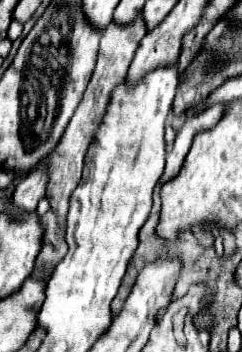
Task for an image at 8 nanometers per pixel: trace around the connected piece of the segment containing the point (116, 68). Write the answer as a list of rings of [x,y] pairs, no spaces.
[[[141,16],[131,26],[113,26],[113,24],[109,24],[103,30],[97,66],[95,66],[91,82],[89,82],[89,86],[87,86],[87,90],[83,94],[83,100],[75,110],[75,118],[71,118],[71,122],[67,124],[67,128],[63,132],[63,138],[59,140],[55,150],[51,150],[51,154],[47,156],[47,176],[49,176],[47,200],[51,202],[51,208],[57,212],[57,218],[59,218],[61,224],[65,224],[67,208],[69,208],[69,196],[71,196],[71,192],[77,188],[77,184],[81,180],[83,158],[85,158],[87,146],[91,144],[91,138],[95,136],[95,128],[99,128],[99,122],[101,122],[103,112],[107,108],[107,98],[109,98],[113,86],[117,86],[125,78],[125,74],[129,70],[129,64],[133,60],[133,54],[135,54],[139,42],[141,42],[143,34],[145,34],[145,26],[143,26]]]

